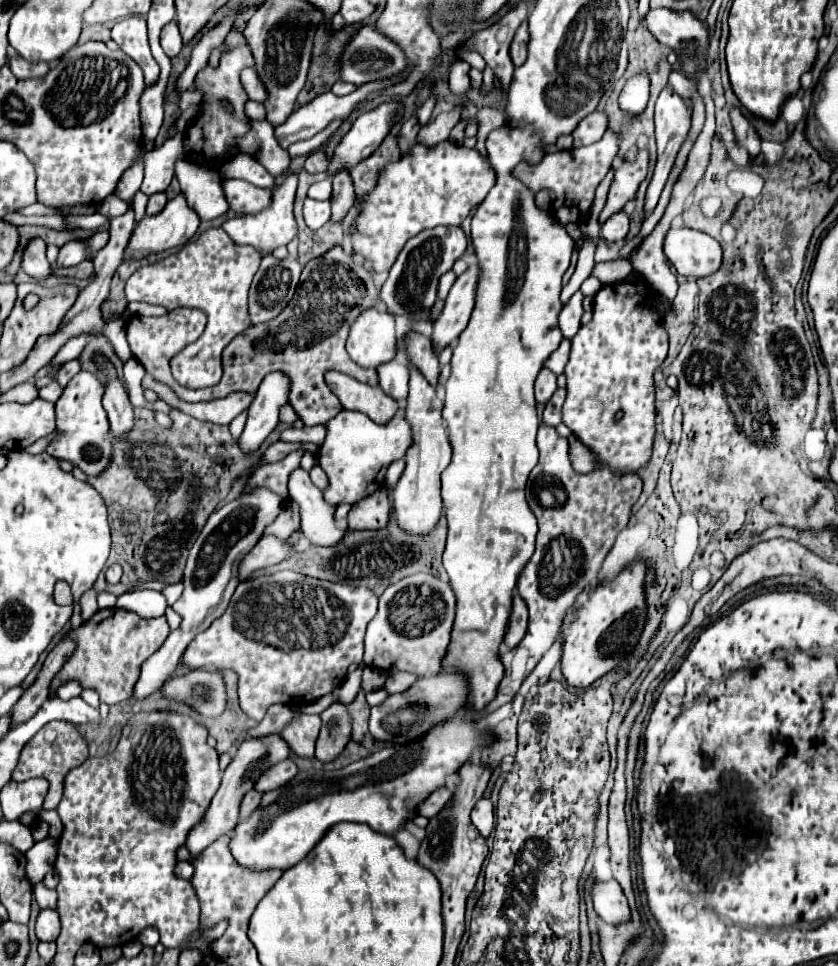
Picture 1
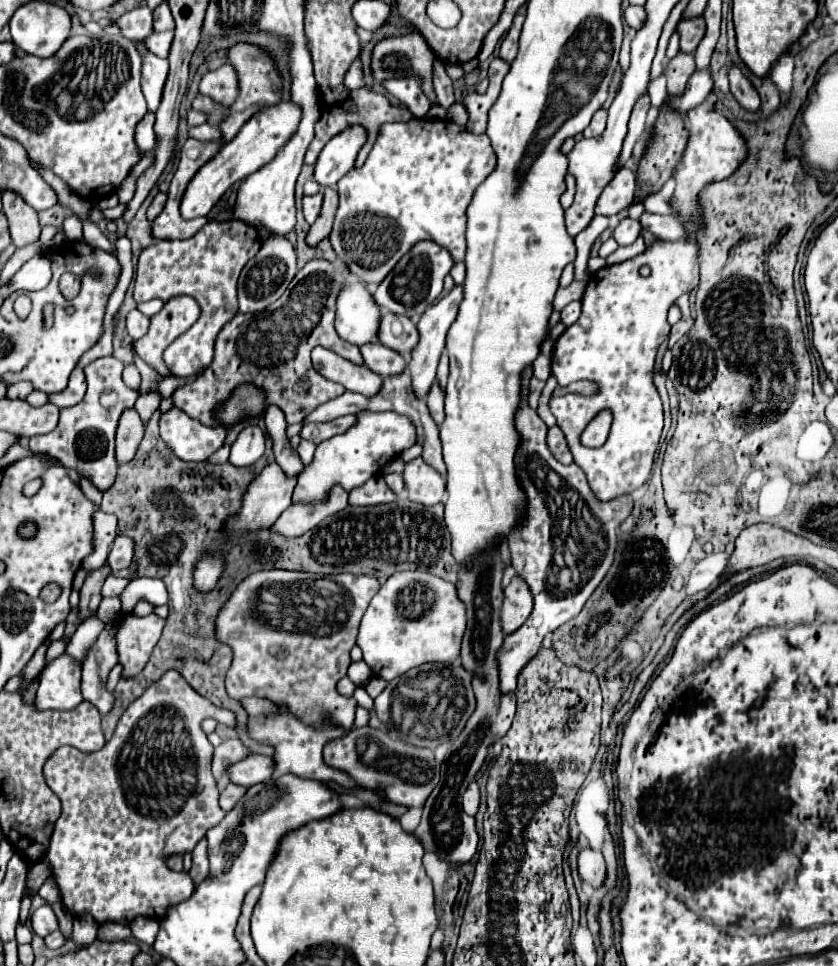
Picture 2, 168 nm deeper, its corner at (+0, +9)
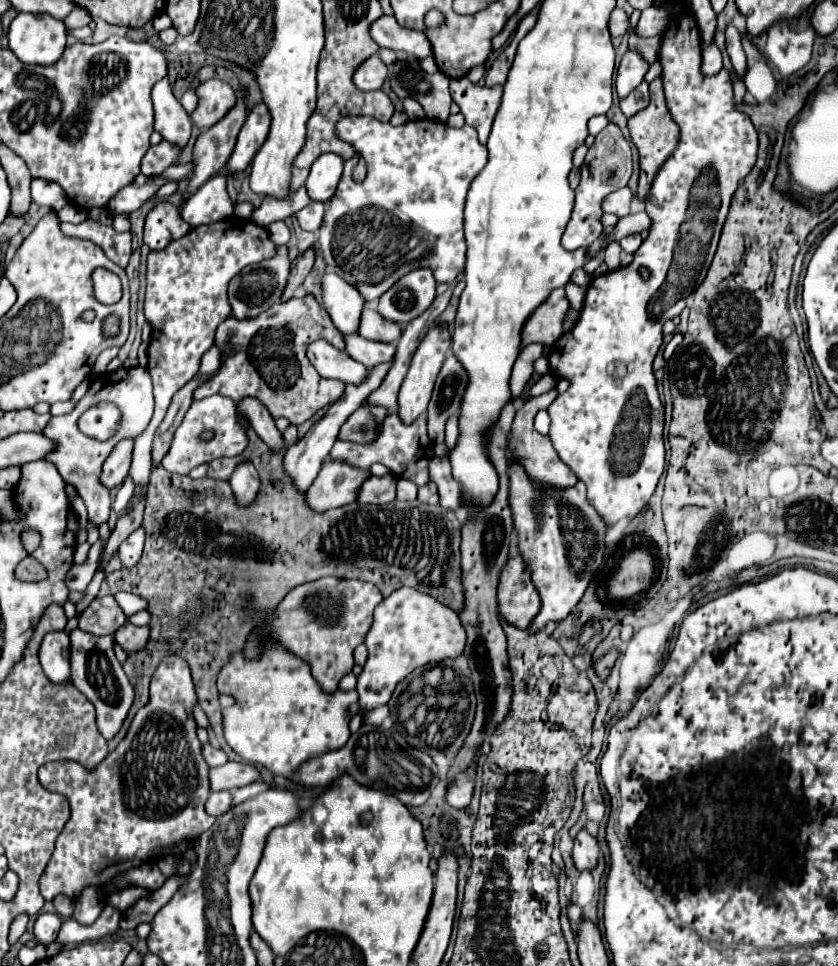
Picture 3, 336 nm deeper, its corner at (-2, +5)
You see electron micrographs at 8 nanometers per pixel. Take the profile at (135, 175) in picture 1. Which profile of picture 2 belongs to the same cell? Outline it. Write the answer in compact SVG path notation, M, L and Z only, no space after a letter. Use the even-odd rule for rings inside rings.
M147 113L139 125L137 125L137 133L135 133L135 141L141 147L141 151L149 153L155 145L155 133L153 133L153 125L155 125L155 115Z

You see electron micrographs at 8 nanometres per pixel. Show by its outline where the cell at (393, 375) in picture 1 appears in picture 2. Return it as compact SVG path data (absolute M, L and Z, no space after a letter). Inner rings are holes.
M367 343L359 347L363 363L377 375L389 377L389 375L399 375L405 367L407 361L401 353L395 353L393 349L387 349L381 343Z

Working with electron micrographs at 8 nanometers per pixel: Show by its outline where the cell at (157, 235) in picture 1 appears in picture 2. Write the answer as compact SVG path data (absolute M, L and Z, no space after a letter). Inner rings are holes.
M291 101L277 103L273 107L265 107L255 117L251 117L251 121L247 121L243 125L243 129L235 135L235 139L229 141L219 151L219 155L215 155L209 163L205 163L197 171L197 175L191 179L191 183L187 185L187 191L183 195L183 201L181 201L181 215L185 219L205 217L233 183L249 177L251 173L255 173L257 169L261 169L267 161L271 161L275 157L275 153L295 133L299 119L301 119L301 109L297 105L293 105Z

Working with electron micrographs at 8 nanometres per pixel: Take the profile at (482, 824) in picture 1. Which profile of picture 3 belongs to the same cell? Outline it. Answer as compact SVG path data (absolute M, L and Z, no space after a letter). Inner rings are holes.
M457 779L453 781L449 787L447 787L447 803L455 809L465 809L469 803L471 803L471 797L473 797L473 783L471 781L463 781L463 779Z

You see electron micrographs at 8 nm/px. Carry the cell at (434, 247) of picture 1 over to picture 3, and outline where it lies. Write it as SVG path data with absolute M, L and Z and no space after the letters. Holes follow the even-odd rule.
M429 267L413 269L379 297L379 313L395 323L407 325L419 317L435 299L437 281Z

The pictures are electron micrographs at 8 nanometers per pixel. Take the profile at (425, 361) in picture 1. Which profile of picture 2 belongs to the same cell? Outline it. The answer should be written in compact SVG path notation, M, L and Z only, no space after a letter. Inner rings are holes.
M391 311L381 313L379 343L399 353L411 353L417 341L419 341L419 333L415 323L409 317L395 315Z

